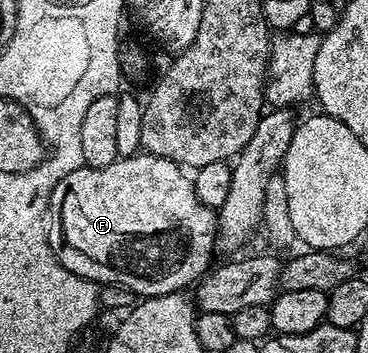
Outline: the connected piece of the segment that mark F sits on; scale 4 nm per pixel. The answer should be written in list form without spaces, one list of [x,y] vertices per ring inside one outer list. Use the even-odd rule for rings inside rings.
[[[150,154],[125,156],[114,160],[109,166],[101,166],[100,168],[84,166],[73,170],[73,174],[65,174],[65,178],[61,178],[61,182],[57,182],[57,186],[53,190],[49,201],[49,211],[45,217],[47,221],[47,241],[53,250],[53,254],[61,262],[61,266],[65,266],[65,270],[69,270],[81,278],[95,281],[96,285],[120,284],[122,288],[128,288],[130,292],[143,298],[164,296],[170,292],[183,292],[187,290],[187,287],[190,289],[212,267],[211,246],[213,250],[213,245],[217,240],[217,212],[216,209],[205,206],[199,201],[192,177],[183,175],[187,174],[180,165],[173,163],[172,160]]]

